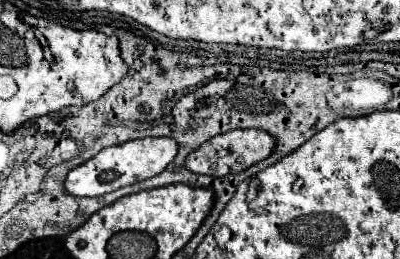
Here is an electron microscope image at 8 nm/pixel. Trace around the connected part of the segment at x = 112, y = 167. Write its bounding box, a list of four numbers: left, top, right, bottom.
[65,138,179,196]

